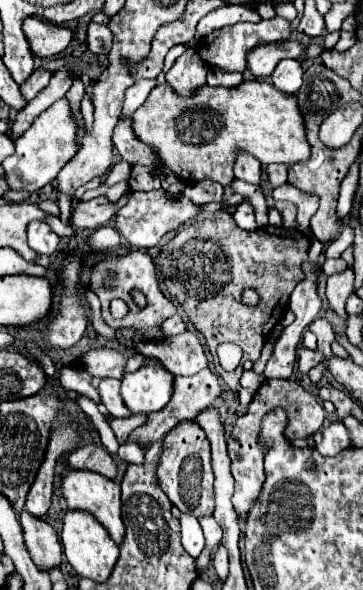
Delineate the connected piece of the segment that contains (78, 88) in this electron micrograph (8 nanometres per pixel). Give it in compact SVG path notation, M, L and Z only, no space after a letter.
M75 78L71 90L67 92L67 100L73 104L73 110L75 110L75 116L77 116L77 122L79 122L79 124L83 124L83 118L81 118L81 114L79 114L79 102L81 102L81 98L83 98L83 92L85 92L83 82L81 82L79 78Z

